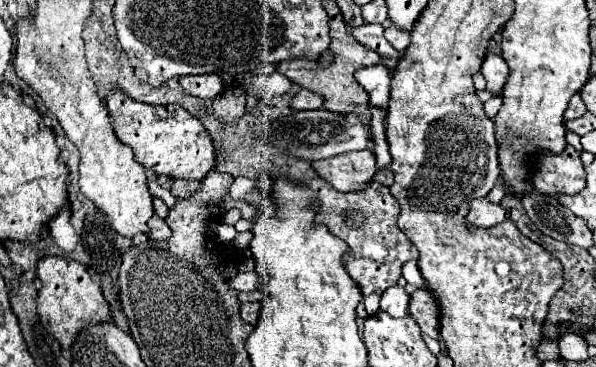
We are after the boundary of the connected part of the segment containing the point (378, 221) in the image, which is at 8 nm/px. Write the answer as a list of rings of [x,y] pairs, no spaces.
[[[314,177],[310,181],[300,181],[298,185],[310,187],[316,193],[316,223],[330,227],[330,231],[340,237],[350,251],[344,255],[344,265],[348,275],[358,283],[362,295],[366,313],[374,315],[380,307],[380,295],[398,281],[402,275],[402,263],[410,259],[418,259],[418,249],[406,239],[406,235],[398,229],[398,213],[400,205],[396,197],[390,193],[386,185],[380,185],[376,181],[368,183],[360,191],[350,193],[338,193],[334,191],[326,181]]]

